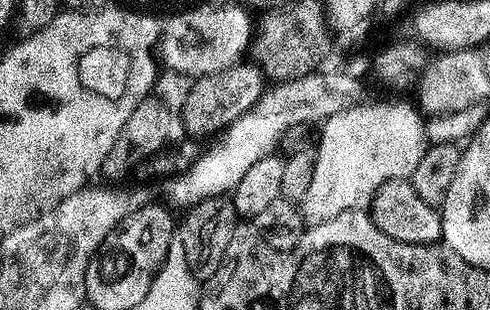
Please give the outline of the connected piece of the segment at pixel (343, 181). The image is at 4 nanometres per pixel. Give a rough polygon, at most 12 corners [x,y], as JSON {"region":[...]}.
{"region":[[415,106],[322,123],[305,224],[367,208],[426,150]]}

